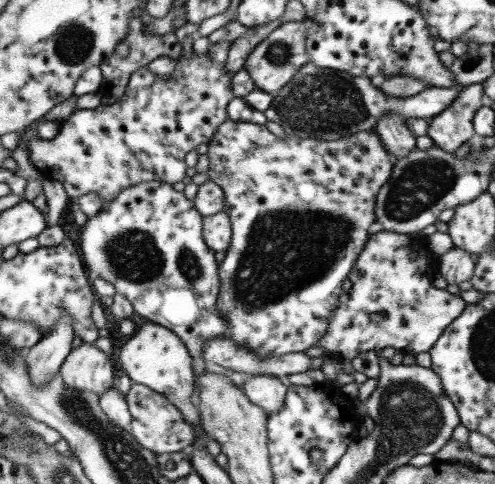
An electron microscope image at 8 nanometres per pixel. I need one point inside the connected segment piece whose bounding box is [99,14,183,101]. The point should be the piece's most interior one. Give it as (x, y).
(137, 49)

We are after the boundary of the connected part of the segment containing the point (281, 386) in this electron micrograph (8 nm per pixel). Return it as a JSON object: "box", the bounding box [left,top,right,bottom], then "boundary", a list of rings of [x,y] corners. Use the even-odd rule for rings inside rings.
{"box":[242,375,288,415],"boundary":[[[252,375],[242,385],[244,394],[252,403],[272,415],[282,407],[288,390],[285,379],[272,375]]]}

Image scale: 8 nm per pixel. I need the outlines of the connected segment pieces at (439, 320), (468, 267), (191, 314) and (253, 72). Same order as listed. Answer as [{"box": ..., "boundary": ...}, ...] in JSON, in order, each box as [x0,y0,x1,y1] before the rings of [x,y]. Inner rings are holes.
[{"box":[316,230,467,358],"boundary":[[[384,230],[369,235],[368,242],[358,255],[355,268],[350,273],[352,289],[340,295],[339,306],[332,313],[326,333],[320,337],[316,346],[324,351],[340,352],[344,358],[356,358],[356,355],[370,350],[381,352],[388,347],[408,351],[414,355],[430,351],[445,328],[462,315],[467,303],[460,296],[454,296],[446,289],[440,290],[433,286],[428,276],[426,257],[429,252],[430,247],[417,244],[410,234]]]},{"box":[439,247,475,285],"boundary":[[[452,247],[448,252],[440,255],[439,276],[446,279],[448,285],[458,285],[472,279],[475,262],[462,248]]]},{"box":[79,181,227,404],"boundary":[[[148,181],[131,186],[96,215],[88,217],[81,231],[79,243],[85,271],[96,271],[98,276],[114,285],[116,293],[124,295],[132,304],[136,315],[150,318],[151,323],[169,328],[182,340],[193,358],[195,387],[192,404],[199,404],[198,377],[205,371],[206,360],[202,347],[206,341],[222,336],[226,332],[227,321],[218,311],[220,296],[220,266],[214,251],[208,248],[203,237],[203,216],[186,195],[185,191],[175,190],[171,184]]]},{"box":[243,21,309,94],"boundary":[[[306,21],[284,22],[250,52],[244,60],[243,70],[248,72],[258,89],[270,94],[278,92],[282,87],[289,86],[298,70],[309,62],[305,47],[307,27]]]}]

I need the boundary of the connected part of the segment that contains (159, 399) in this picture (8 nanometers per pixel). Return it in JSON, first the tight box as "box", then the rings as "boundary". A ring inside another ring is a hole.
{"box":[125,382,195,455],"boundary":[[[132,382],[125,399],[131,413],[130,432],[142,448],[147,448],[158,455],[184,451],[195,442],[194,428],[182,418],[180,410],[163,394]]]}

